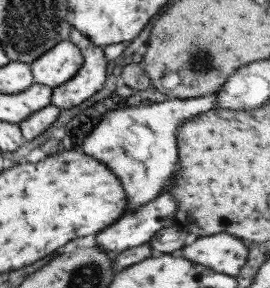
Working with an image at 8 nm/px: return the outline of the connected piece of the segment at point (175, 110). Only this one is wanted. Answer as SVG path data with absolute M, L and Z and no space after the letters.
M203 95L193 99L167 98L145 106L123 107L109 110L101 115L99 122L83 139L83 154L99 160L109 168L123 186L127 203L123 214L145 206L163 192L165 180L171 176L177 164L175 128L191 116L213 109L217 95Z

